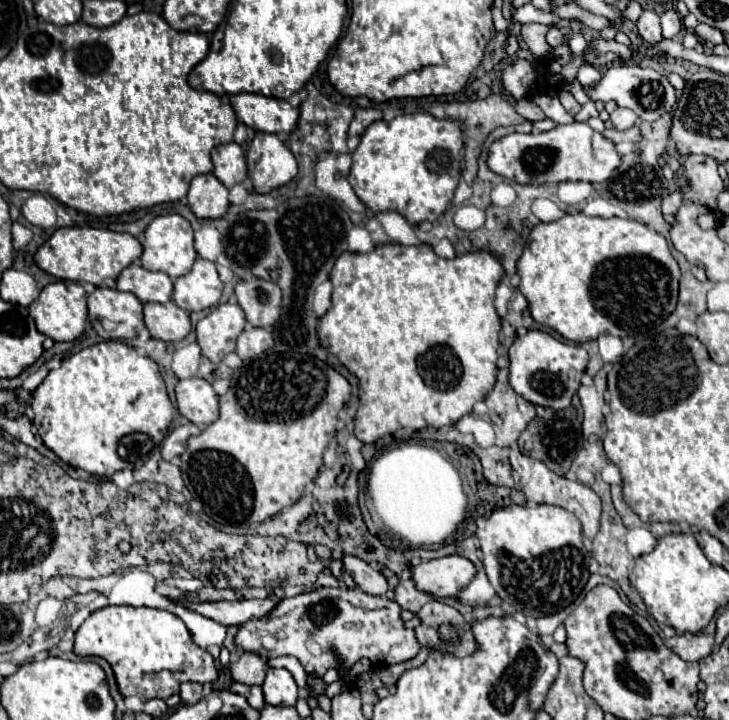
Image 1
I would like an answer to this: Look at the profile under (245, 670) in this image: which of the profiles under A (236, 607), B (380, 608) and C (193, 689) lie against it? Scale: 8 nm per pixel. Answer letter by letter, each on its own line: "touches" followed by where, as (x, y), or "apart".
A: apart
B: touches (256, 654)
C: apart

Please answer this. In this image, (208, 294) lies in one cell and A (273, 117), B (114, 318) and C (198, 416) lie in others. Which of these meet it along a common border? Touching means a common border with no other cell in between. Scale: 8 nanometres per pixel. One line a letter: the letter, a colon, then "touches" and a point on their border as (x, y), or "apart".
A: apart
B: apart
C: apart

